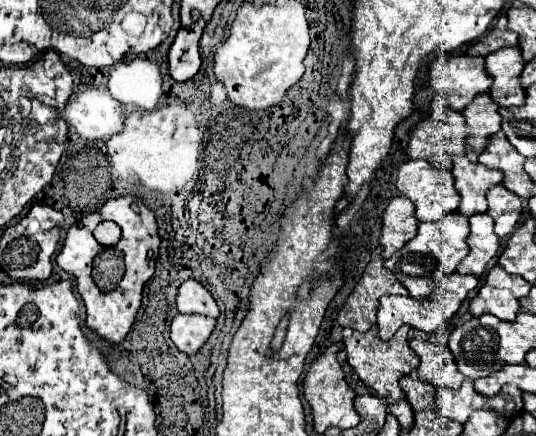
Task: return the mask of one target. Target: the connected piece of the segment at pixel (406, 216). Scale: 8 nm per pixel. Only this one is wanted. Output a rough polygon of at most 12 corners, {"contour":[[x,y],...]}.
{"contour":[[394,197],[382,217],[382,257],[414,239],[418,221],[406,197]]}

